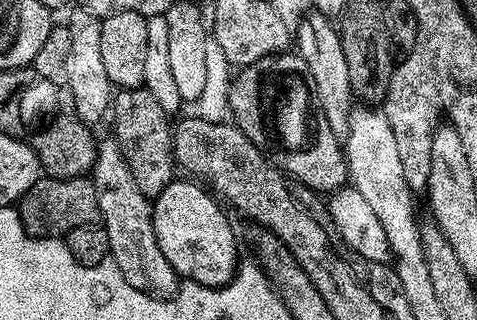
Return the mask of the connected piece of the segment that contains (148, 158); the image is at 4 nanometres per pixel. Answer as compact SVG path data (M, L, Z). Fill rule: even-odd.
M144 88L135 90L118 89L111 98L111 119L119 148L127 160L127 168L131 168L131 176L135 184L139 184L139 192L152 200L156 198L169 182L174 181L175 163L173 161L173 131L171 118L159 108L159 100L151 96Z

